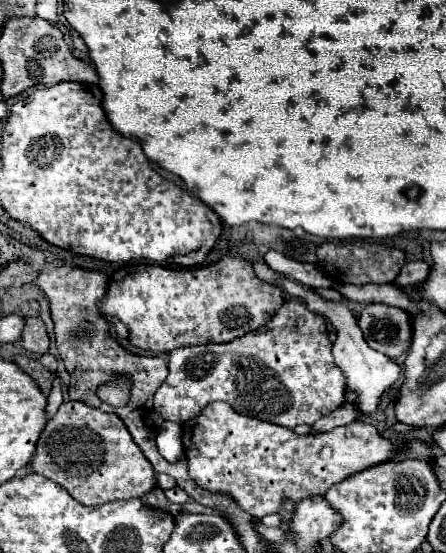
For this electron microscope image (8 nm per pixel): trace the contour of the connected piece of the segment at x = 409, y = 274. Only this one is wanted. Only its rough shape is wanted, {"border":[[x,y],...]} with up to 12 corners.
{"border":[[412,261],[402,267],[396,283],[414,287],[426,281],[430,265]]}

